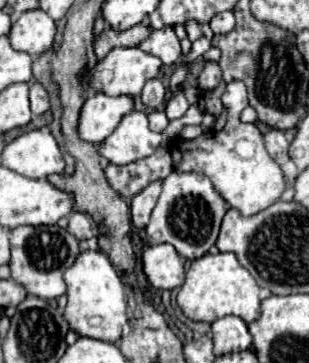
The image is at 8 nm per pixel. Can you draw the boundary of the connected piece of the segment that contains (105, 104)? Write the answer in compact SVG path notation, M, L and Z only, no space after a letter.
M97 92L83 104L79 118L79 136L91 144L101 144L121 122L125 114L133 110L131 96L107 96Z

